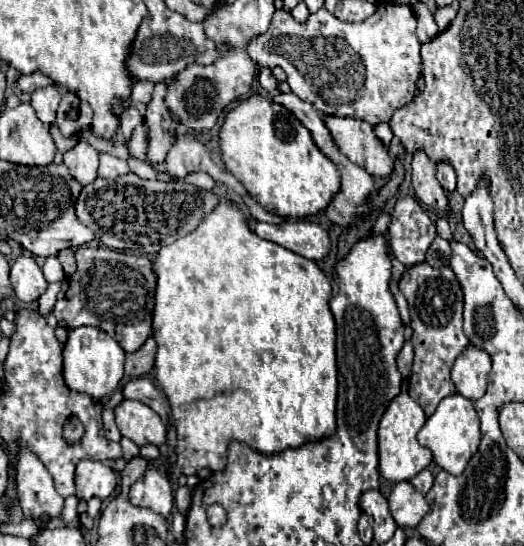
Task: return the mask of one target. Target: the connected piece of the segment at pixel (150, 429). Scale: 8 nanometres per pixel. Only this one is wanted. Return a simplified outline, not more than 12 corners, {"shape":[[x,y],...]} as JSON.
{"shape":[[138,400],[116,410],[120,434],[138,446],[166,442],[160,416]]}

